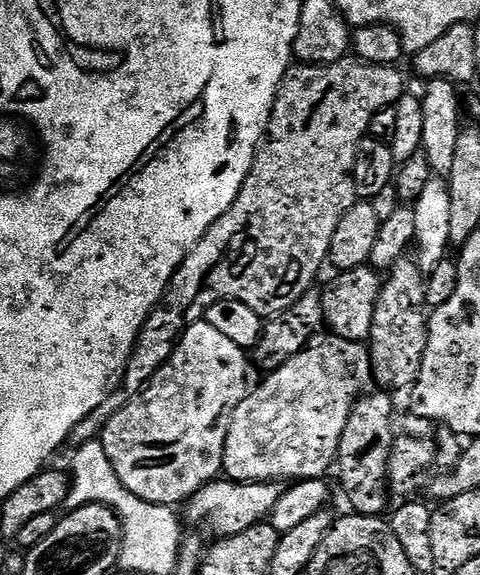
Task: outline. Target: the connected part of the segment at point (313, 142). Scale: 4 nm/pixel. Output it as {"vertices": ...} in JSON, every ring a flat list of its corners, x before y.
{"vertices":[[346,58,335,62,334,64,297,64,290,66,285,71,283,82,277,91,277,97,273,103,273,113,269,119,269,127,265,130,265,138,261,142,260,148,257,149,257,157,253,159,253,165,249,171,249,176,243,182,243,186,239,190,239,194,235,198,235,202,227,209,214,224,207,230,207,234,203,234,203,238,194,246,187,254,187,258,177,267,177,273,171,278,169,289,165,291,165,296,161,302,155,306,155,310,147,318,144,328,142,328,139,338,135,342,135,346,131,350,131,358,125,367,124,377,119,387,109,395,103,402,103,406,99,406,99,410,95,410,83,420,79,422,79,426,75,426,71,440,74,445,80,446,85,443,96,441,102,431,104,431,108,422,117,412,120,412,130,399,138,396,140,392,147,387,153,375,161,369,167,362,167,358,171,358,173,347,177,341,192,324,198,324,199,321,205,319,207,310,211,310,211,306,215,306,215,302,220,300,238,300,239,302,247,302,247,306,251,306,251,310,255,310,255,314,259,314,263,318,272,318,278,316,280,312,285,312,291,306,295,306,295,302,299,302,299,298,303,298,305,292,310,291,314,287,313,284,317,280,317,275,321,272,321,267,326,267,329,259,329,247,331,246,331,238,335,234,335,226,339,226,339,218,343,218,343,214,347,214,347,210,351,210,351,206,358,203,357,191,355,190,355,182,353,181,353,171,355,170,355,154,359,150,361,143,369,136,369,127,371,126,371,118,375,118,375,114,379,114,379,110,396,105,399,97,406,95,405,76,401,73,402,69,397,66,375,66,368,64,356,58]]}

